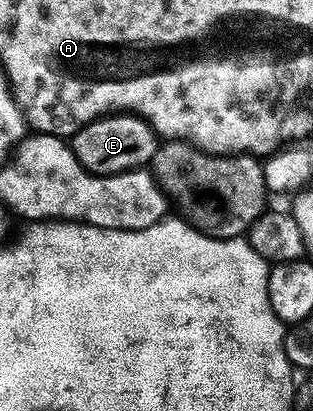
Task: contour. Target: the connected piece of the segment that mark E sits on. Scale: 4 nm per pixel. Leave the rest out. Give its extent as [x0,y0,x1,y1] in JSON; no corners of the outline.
[71,114,159,174]

